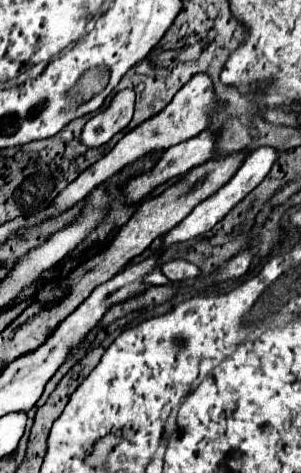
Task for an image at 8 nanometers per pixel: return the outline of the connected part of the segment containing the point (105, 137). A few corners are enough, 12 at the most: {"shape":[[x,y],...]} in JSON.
{"shape":[[133,90],[117,92],[83,126],[89,148],[109,142],[131,122]]}

